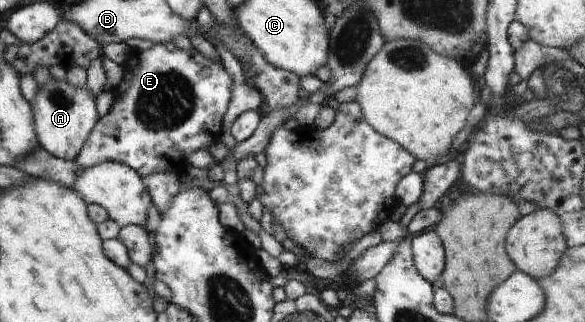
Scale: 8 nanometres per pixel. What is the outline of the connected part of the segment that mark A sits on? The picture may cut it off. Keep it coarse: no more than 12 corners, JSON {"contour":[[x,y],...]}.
{"contour":[[67,79],[31,103],[38,140],[77,159],[97,123],[95,98]]}

